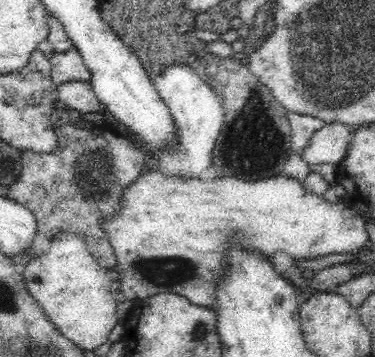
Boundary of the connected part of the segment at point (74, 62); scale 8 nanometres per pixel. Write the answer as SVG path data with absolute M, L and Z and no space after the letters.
M74 47L63 53L55 53L50 59L52 83L58 86L72 80L89 83L91 75L81 59Z

